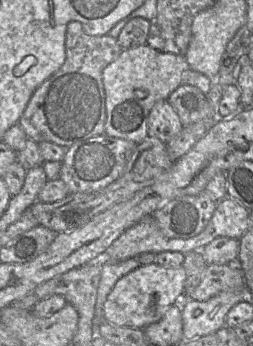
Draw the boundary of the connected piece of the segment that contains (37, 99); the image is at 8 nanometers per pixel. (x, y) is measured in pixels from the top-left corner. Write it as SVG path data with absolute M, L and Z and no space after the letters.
M70 21L66 28L66 58L63 65L32 94L18 124L36 143L56 143L63 148L105 134L106 109L102 80L104 68L116 60L123 48L108 34L88 35L82 24Z

